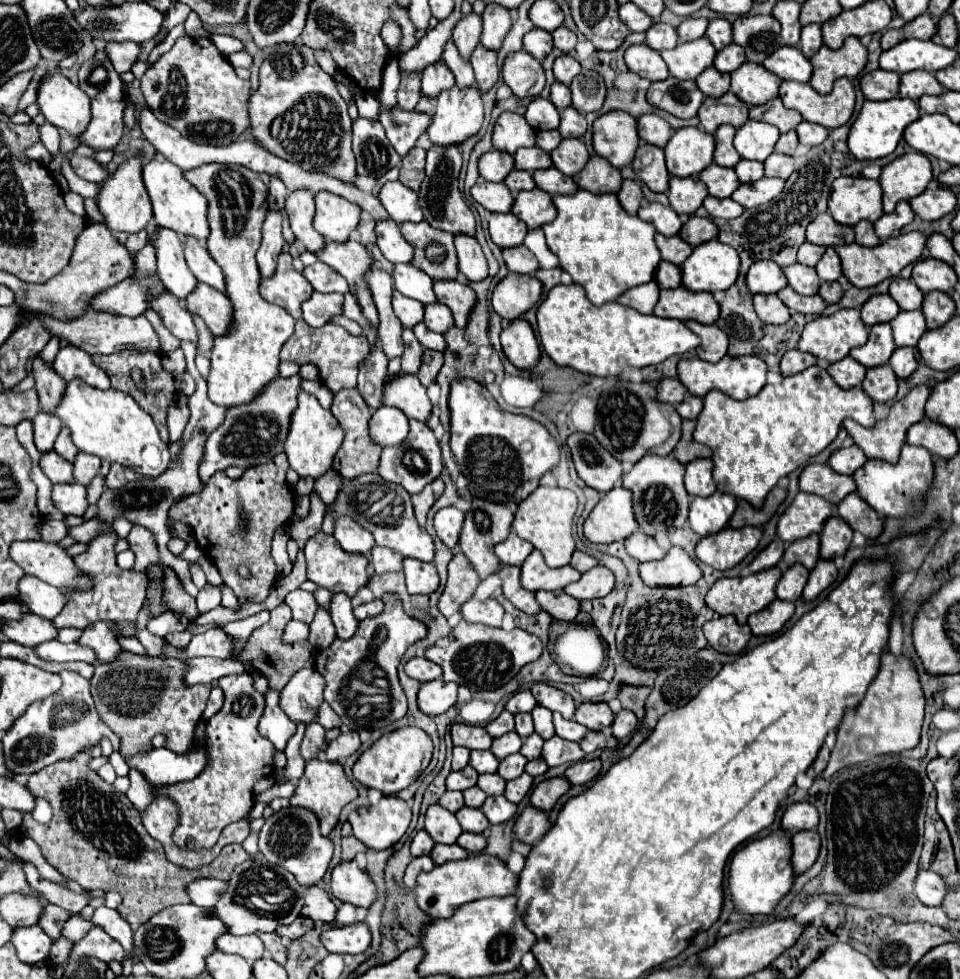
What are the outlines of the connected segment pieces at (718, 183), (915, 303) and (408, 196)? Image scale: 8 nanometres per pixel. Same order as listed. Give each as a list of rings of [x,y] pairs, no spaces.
[[[711,165],[707,169],[701,171],[699,179],[707,185],[709,195],[717,197],[717,199],[725,199],[731,197],[731,193],[741,185],[735,171],[727,169],[727,167],[719,167],[719,165]]]
[[[895,277],[895,279],[891,281],[889,295],[897,301],[897,305],[899,305],[903,311],[921,309],[923,293],[921,293],[921,291],[919,291],[919,287],[917,287],[913,281],[909,281],[909,279]]]
[[[399,181],[385,183],[381,187],[379,199],[395,223],[401,225],[405,221],[413,221],[413,223],[423,221],[423,211],[419,209],[417,193],[405,187],[403,183]]]

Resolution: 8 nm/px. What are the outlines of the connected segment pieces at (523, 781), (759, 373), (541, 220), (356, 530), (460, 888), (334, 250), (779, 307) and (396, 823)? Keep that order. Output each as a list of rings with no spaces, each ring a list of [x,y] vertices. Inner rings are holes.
[[[523,773],[521,777],[513,779],[513,781],[507,781],[507,789],[505,789],[505,797],[511,801],[511,803],[519,803],[529,791],[531,791],[531,785],[533,785],[533,777]]]
[[[725,355],[719,363],[707,363],[697,357],[681,359],[677,365],[677,371],[679,371],[679,381],[687,387],[687,391],[691,395],[705,397],[711,389],[719,389],[733,399],[747,399],[747,397],[757,395],[763,389],[767,365],[759,357],[729,357],[729,355]]]
[[[541,189],[519,191],[511,213],[523,219],[529,229],[537,229],[545,223],[551,223],[557,217],[557,209],[553,205],[551,195]]]
[[[347,515],[335,517],[333,537],[339,541],[339,545],[347,553],[363,553],[363,555],[369,555],[371,547],[375,545],[373,535],[367,529],[363,529],[359,523],[355,523],[351,517],[347,517]]]
[[[481,853],[467,857],[463,861],[449,861],[445,865],[437,865],[429,873],[419,873],[415,895],[419,909],[425,911],[431,919],[447,919],[459,905],[483,897],[507,897],[515,891],[515,885],[517,885],[517,875],[513,875],[503,861]]]
[[[349,239],[347,243],[327,243],[323,247],[323,251],[317,253],[317,259],[327,263],[329,267],[333,267],[337,273],[341,273],[349,287],[351,293],[357,297],[363,315],[377,327],[379,319],[377,319],[377,309],[371,297],[371,291],[365,283],[365,273],[373,263],[371,253],[367,251],[365,245],[361,245],[355,239]]]
[[[755,295],[753,301],[755,301],[755,313],[765,323],[781,325],[781,323],[787,323],[791,317],[789,309],[785,307],[785,303],[781,303],[777,295]]]
[[[385,795],[377,805],[361,807],[349,815],[353,835],[365,843],[369,849],[389,849],[407,831],[411,823],[409,805],[395,797]]]

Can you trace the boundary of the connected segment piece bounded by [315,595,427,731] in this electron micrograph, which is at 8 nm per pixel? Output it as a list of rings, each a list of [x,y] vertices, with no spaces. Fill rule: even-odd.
[[[385,595],[385,611],[379,617],[361,621],[353,639],[335,639],[329,649],[320,650],[315,668],[327,681],[325,701],[339,715],[343,727],[351,731],[375,731],[407,715],[407,697],[397,679],[397,665],[409,645],[423,639],[425,633],[427,627],[405,615],[395,595]],[[381,629],[385,629],[385,639],[377,643]]]

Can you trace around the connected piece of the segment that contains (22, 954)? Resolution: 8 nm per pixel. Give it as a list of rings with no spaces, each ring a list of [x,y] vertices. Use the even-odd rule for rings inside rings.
[[[39,925],[35,927],[19,927],[15,929],[11,943],[15,945],[17,957],[23,963],[43,963],[49,959],[49,951],[51,951],[51,939],[47,933],[41,931]]]

